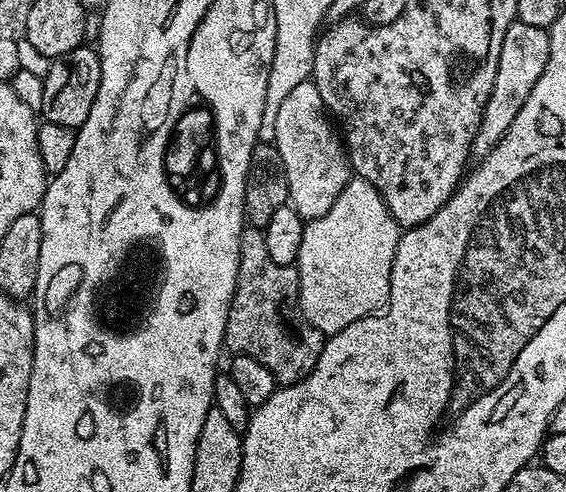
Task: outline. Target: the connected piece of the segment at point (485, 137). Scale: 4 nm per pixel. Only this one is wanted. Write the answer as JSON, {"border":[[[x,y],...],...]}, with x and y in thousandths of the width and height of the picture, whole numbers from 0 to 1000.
{"border":[[[912,37],[898,53],[898,61],[890,61],[890,85],[883,85],[883,118],[876,126],[876,167],[869,175],[869,191],[862,191],[841,280],[830,299],[839,319],[860,317],[880,295],[883,280],[890,280],[898,256],[905,256],[905,240],[919,232],[919,215],[933,207],[940,175],[947,175],[954,150],[961,150],[961,134],[968,134],[970,100],[972,69],[963,57],[931,53]]]}

